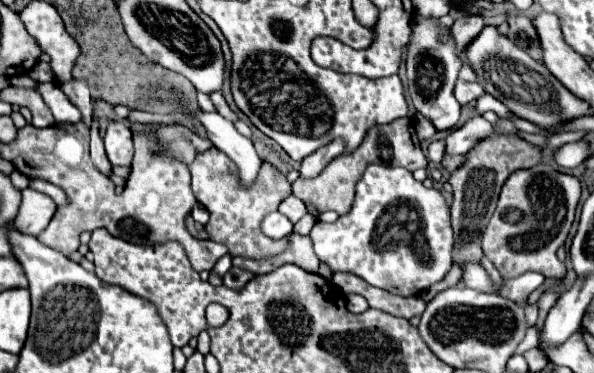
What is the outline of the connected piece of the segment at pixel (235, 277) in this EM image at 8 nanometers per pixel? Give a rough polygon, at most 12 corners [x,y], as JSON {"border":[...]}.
{"border":[[240,268],[228,270],[224,286],[242,288],[256,274]]}

